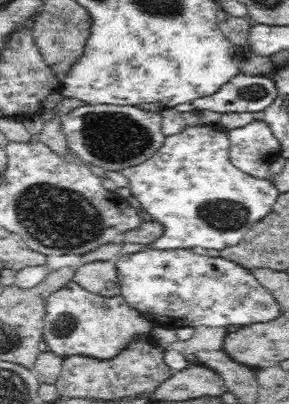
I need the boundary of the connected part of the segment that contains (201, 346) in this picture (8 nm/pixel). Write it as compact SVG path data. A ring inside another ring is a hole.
M194 327L193 335L185 341L177 341L170 347L178 349L185 357L193 357L195 351L219 351L227 337L227 327Z

